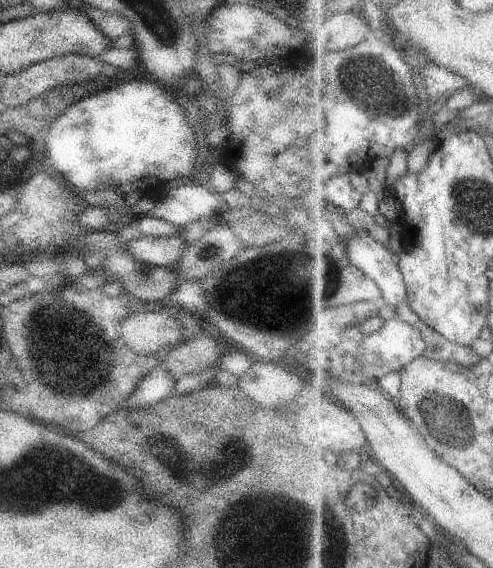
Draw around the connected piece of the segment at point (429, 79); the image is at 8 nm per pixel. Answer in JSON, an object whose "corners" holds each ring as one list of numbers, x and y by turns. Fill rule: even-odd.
{"corners":[[433,63,427,64,420,75,424,79,424,87,428,92,430,105,439,101,439,98,446,93,455,95,472,85,466,77]]}

